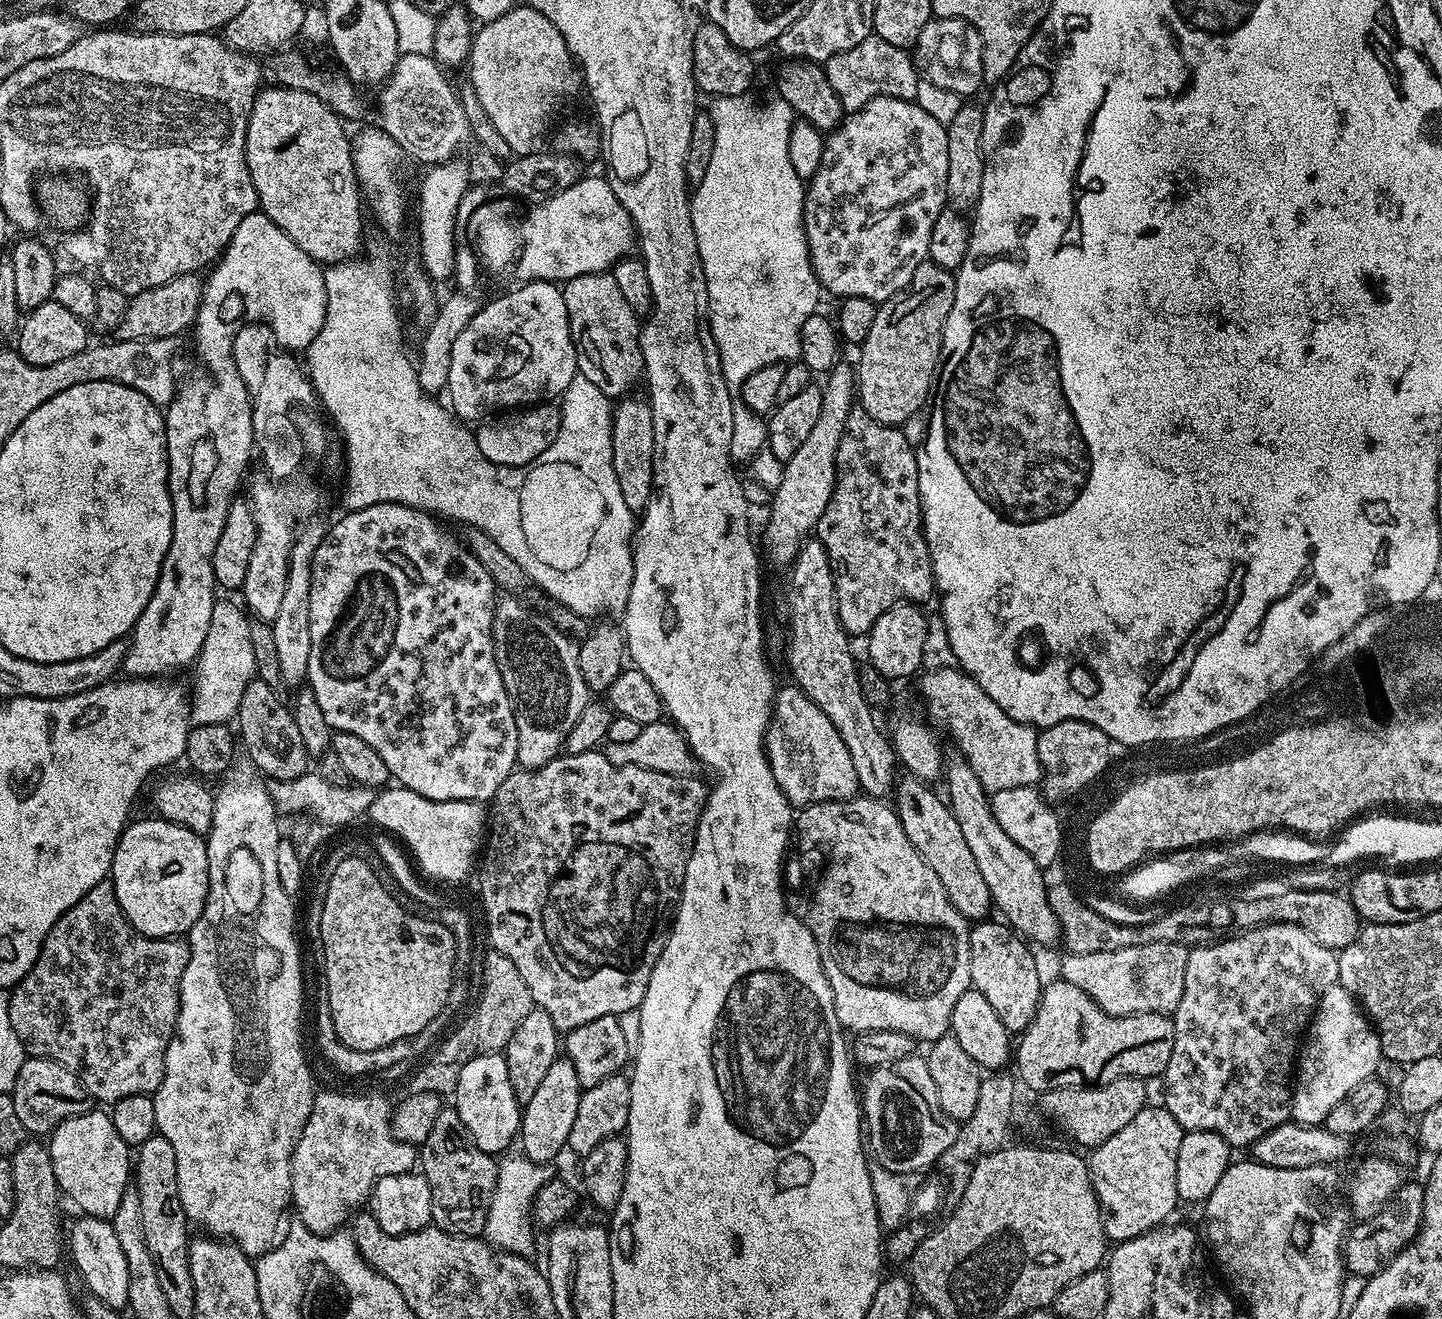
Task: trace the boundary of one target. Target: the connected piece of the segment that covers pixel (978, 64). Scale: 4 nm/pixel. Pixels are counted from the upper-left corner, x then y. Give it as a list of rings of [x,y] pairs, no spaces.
[[[933,18],[918,34],[914,45],[914,63],[923,79],[942,86],[962,98],[972,98],[979,88],[985,87],[982,70],[982,38],[973,24],[951,18]]]

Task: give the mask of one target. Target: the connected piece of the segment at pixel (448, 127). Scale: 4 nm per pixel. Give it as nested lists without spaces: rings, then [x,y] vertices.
[[[403,54],[379,91],[384,131],[407,157],[409,155],[424,166],[453,159],[456,148],[473,139],[472,127],[462,110],[459,95],[444,75],[445,71],[431,55]]]

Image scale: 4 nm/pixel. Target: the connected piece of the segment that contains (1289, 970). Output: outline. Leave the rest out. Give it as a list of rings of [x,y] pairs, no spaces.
[[[1261,924],[1239,933],[1241,936],[1229,935],[1215,943],[1193,947],[1186,962],[1186,982],[1182,986],[1182,1002],[1178,1002],[1172,1016],[1174,1022],[1174,1054],[1170,1054],[1168,1068],[1162,1073],[1167,1084],[1165,1090],[1167,1108],[1180,1123],[1180,1127],[1190,1132],[1217,1132],[1233,1149],[1247,1149],[1258,1138],[1262,1138],[1279,1124],[1289,1123],[1292,1115],[1292,1094],[1294,1091],[1294,1069],[1298,1064],[1298,1053],[1302,1041],[1312,1023],[1318,1002],[1326,990],[1337,987],[1340,978],[1340,957],[1333,949],[1322,946],[1307,932],[1296,924]]]

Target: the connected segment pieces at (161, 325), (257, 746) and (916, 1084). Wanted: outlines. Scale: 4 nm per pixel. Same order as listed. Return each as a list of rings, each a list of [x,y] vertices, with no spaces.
[[[195,272],[174,278],[170,282],[162,282],[162,286],[154,286],[150,290],[142,290],[137,296],[128,301],[128,309],[122,322],[116,327],[114,333],[116,340],[166,340],[179,337],[179,332],[184,332],[193,327],[196,315],[200,309],[200,299],[204,293],[204,280]]]
[[[257,678],[246,686],[246,692],[239,704],[238,736],[242,741],[243,751],[245,748],[249,758],[256,763],[257,773],[265,772],[260,774],[269,781],[296,780],[309,771],[310,757],[301,736],[298,735],[298,722],[294,722],[292,708],[284,705],[283,698],[276,692],[279,691],[273,685]]]
[[[913,1054],[905,1060],[871,1069],[869,1076],[872,1077],[862,1090],[862,1118],[866,1123],[866,1142],[874,1160],[892,1171],[928,1170],[950,1150],[958,1122],[942,1110],[927,1059]]]

